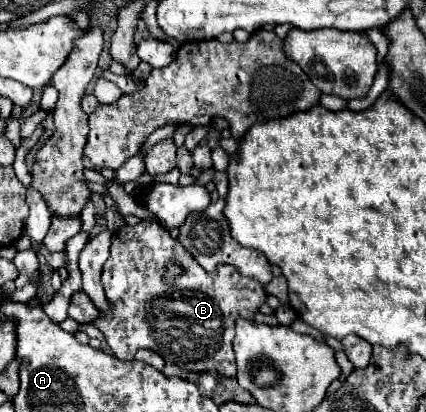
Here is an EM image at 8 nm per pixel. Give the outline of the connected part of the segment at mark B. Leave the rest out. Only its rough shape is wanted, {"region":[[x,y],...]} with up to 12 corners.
{"region":[[150,219],[114,233],[94,325],[118,359],[146,347],[236,375],[236,319],[268,297],[208,273]]}

